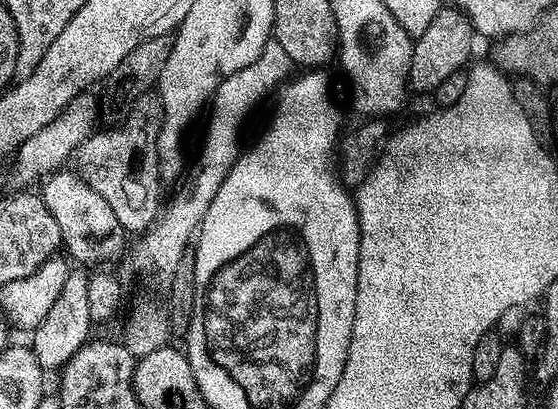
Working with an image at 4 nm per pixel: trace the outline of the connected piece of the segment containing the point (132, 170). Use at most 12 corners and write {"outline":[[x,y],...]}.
{"outline":[[162,102],[80,143],[76,173],[126,232],[160,214]]}

